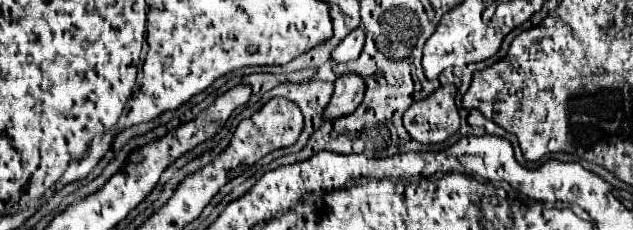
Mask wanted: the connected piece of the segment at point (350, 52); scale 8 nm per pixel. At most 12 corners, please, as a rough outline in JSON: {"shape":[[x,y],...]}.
{"shape":[[361,27],[335,47],[331,61],[347,63],[361,53],[365,33]]}

